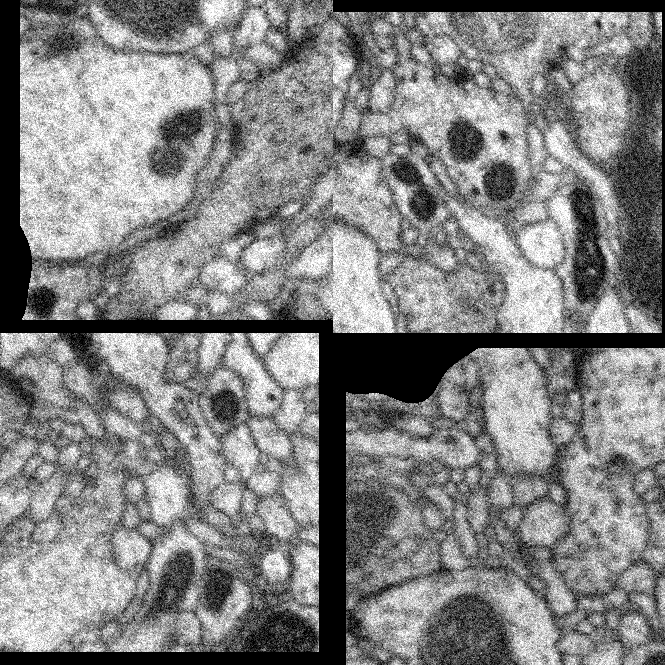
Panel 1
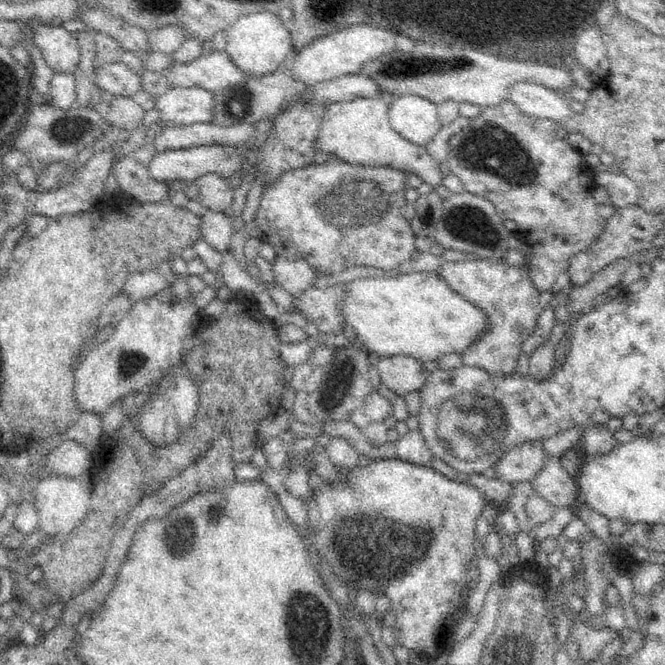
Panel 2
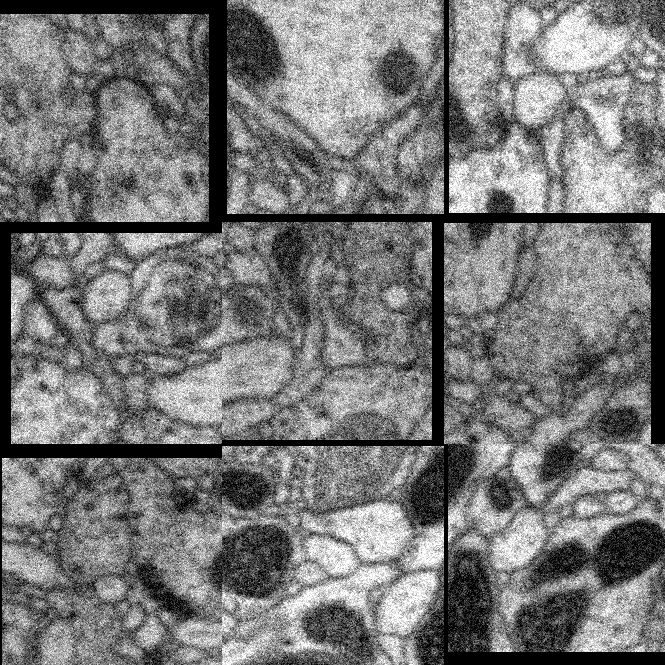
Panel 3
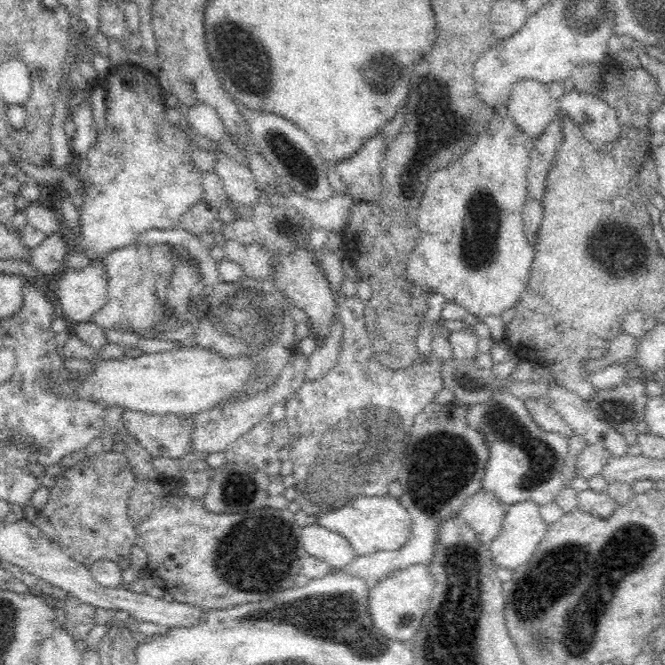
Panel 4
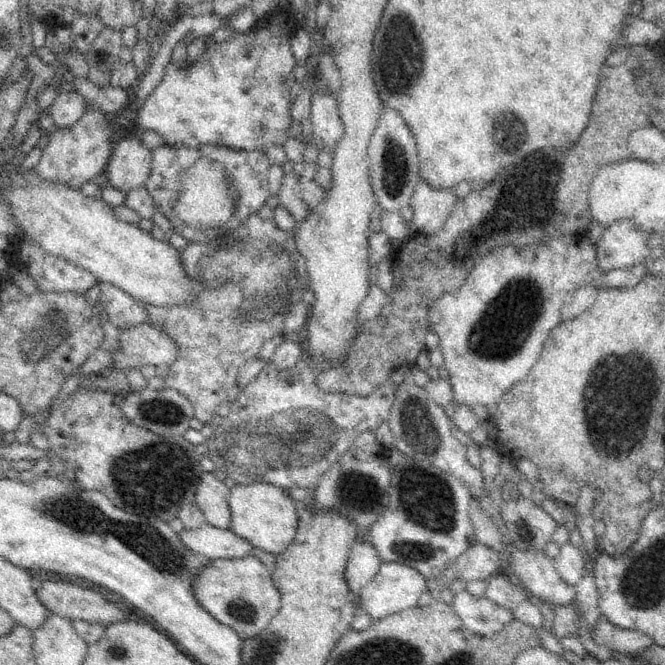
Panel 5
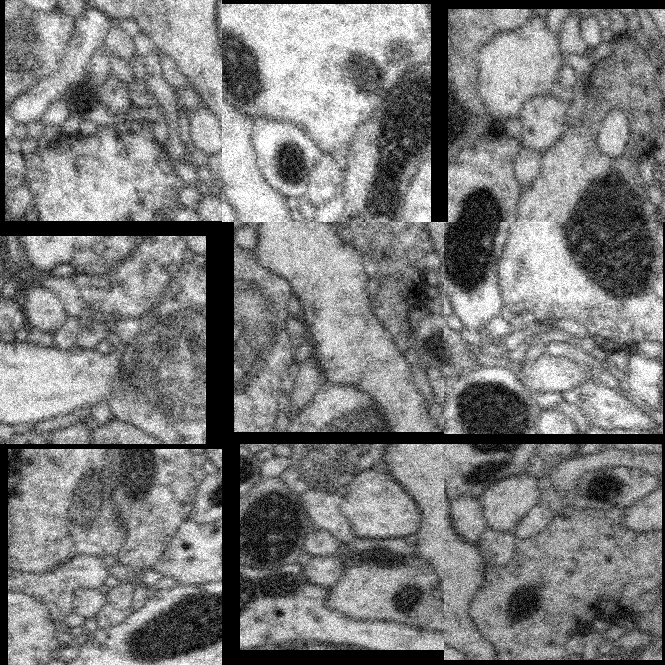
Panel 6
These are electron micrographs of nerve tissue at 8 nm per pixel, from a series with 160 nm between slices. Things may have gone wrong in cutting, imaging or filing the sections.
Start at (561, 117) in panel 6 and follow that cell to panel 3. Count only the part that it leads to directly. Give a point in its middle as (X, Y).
(537, 99)

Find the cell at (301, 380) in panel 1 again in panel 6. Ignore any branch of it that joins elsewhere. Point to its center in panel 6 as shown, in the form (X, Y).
(507, 504)

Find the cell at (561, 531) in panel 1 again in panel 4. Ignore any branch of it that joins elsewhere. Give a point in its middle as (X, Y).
(82, 293)

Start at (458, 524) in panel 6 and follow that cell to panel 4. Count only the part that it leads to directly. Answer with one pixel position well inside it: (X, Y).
(486, 512)

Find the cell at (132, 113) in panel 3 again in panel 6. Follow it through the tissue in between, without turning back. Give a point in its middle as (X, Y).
(109, 193)

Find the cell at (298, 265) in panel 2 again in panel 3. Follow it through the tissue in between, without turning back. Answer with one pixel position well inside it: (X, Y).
(342, 348)

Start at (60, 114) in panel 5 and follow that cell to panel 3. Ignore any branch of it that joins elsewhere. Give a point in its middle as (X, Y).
(40, 323)

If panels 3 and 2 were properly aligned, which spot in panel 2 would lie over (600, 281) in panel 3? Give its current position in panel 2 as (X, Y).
(52, 272)

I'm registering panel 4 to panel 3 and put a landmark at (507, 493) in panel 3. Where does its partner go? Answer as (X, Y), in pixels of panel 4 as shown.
(506, 502)

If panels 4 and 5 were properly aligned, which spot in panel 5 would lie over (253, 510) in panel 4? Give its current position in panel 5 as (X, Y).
(173, 443)

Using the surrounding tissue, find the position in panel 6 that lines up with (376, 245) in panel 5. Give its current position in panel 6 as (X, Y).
(336, 224)

